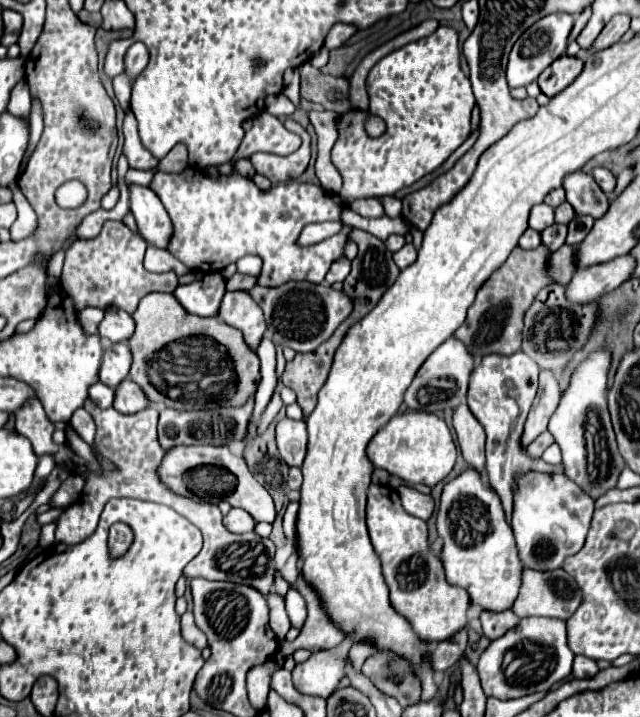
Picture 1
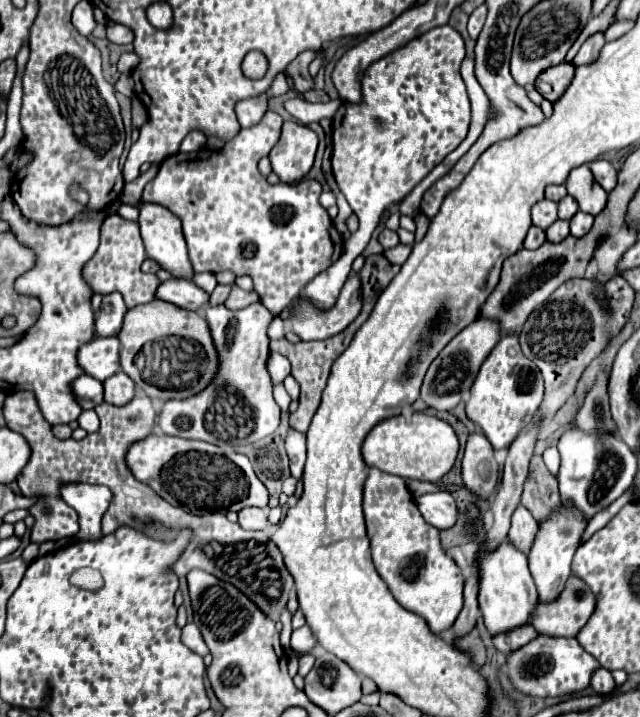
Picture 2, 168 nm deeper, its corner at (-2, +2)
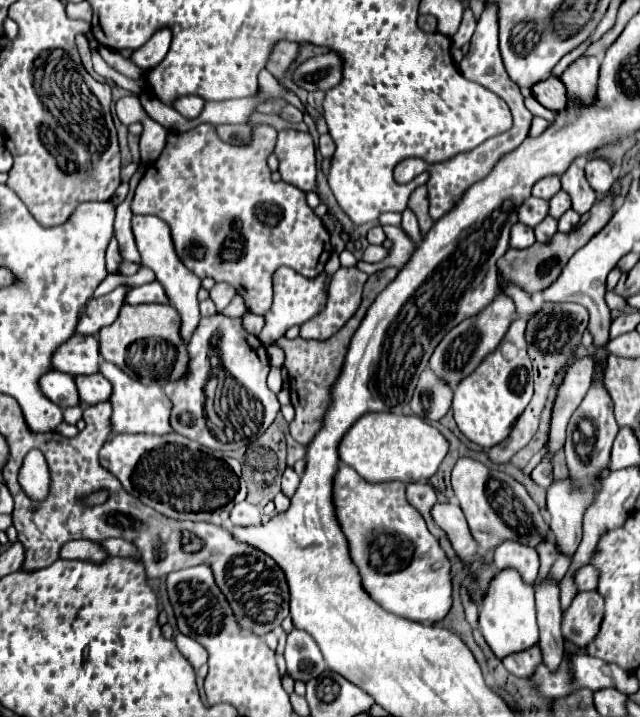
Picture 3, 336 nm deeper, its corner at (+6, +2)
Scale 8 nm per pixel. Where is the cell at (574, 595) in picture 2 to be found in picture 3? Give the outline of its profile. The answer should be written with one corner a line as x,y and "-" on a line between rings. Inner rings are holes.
578,593
572,607
562,615
562,631
566,641
586,647
596,639
604,619
604,599
596,593

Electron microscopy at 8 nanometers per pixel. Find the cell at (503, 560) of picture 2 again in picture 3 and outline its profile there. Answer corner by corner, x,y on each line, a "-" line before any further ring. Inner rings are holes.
498,571
492,579
492,587
484,597
480,611
480,633
494,651
498,659
504,659
512,653
526,651
538,643
538,625
536,625
536,607
534,607
534,589
526,585
518,571

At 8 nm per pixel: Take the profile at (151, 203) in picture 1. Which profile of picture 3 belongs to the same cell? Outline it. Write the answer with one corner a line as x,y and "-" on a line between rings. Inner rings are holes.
134,215
132,217
132,231
136,237
136,245
138,251
142,255
142,263
146,267
150,267
156,273
156,279
162,283
166,297
170,299
170,305
180,313
182,319
182,327
180,327
180,337
184,339
184,343
190,341
192,333
198,327
200,321
200,311
198,311
198,291
200,291
200,279
196,275
192,275
192,271
188,271
180,259
174,255
174,247
172,247
172,239
170,239
170,231
166,227
166,223
158,217
152,215

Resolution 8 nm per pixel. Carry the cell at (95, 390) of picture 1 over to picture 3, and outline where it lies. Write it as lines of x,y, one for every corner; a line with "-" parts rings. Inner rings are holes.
48,371
40,377
38,381
40,391
58,407
66,409
66,407
74,407
80,405
80,397
76,395
76,383
74,377
68,373
60,373
60,371

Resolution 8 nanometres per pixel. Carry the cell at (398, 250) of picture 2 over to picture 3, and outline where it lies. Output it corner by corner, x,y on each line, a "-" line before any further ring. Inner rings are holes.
368,245
364,255
362,255
362,261
366,261
366,263
378,263
380,259
386,257
386,253
388,251
382,245

